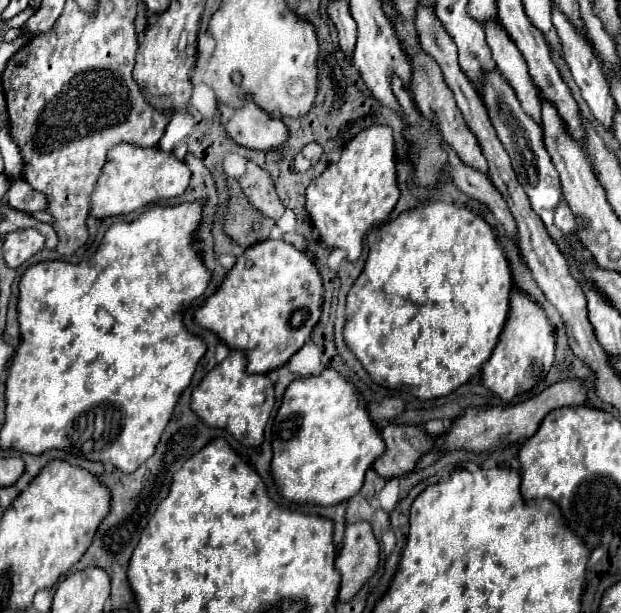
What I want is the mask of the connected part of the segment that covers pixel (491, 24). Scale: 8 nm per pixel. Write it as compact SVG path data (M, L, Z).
M489 19L485 27L487 43L493 51L493 59L497 63L497 69L503 73L503 77L509 81L509 85L515 89L517 99L527 115L531 115L537 123L541 123L541 107L537 99L537 89L531 83L527 63L521 55L521 51L515 47L515 41L507 37L507 31L503 31L501 23L495 19Z

